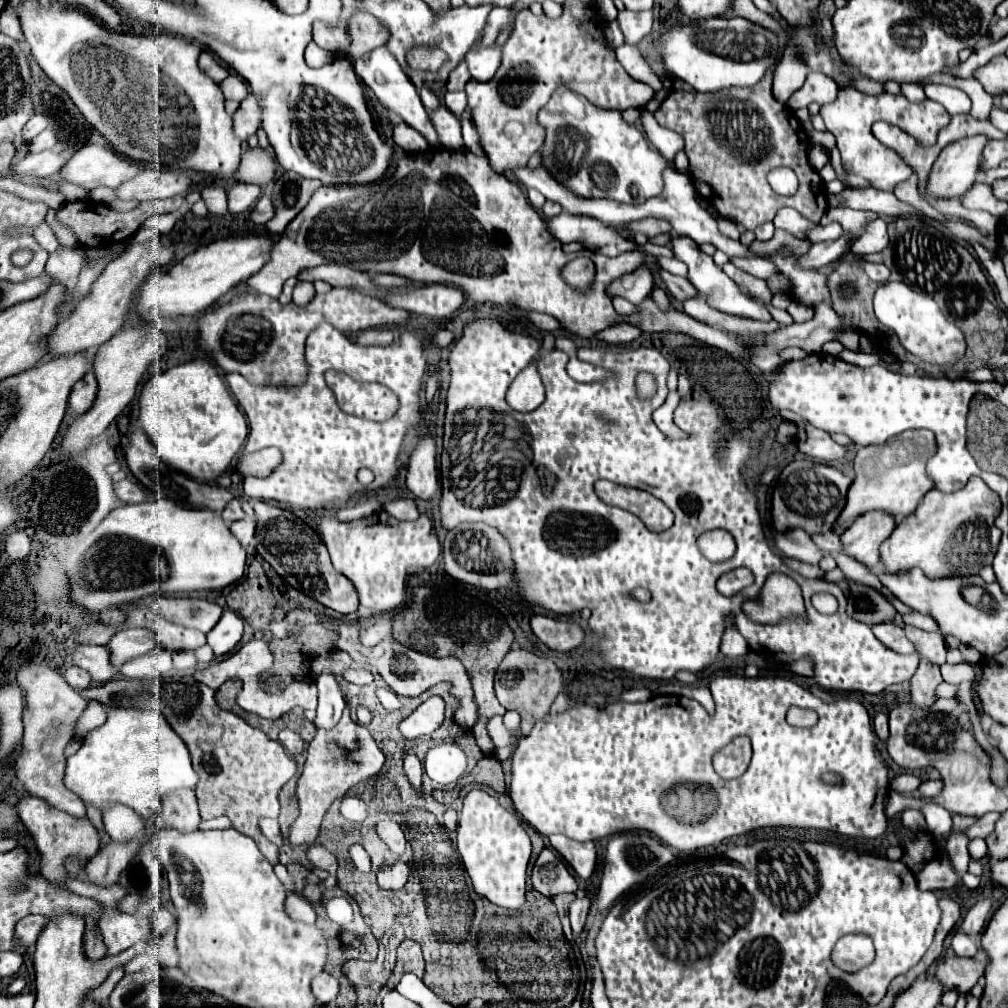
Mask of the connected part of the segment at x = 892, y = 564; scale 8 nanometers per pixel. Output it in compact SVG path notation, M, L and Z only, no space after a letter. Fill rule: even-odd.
M971 478L965 488L945 494L929 490L917 510L895 526L891 538L881 546L881 560L891 574L921 568L927 578L977 574L993 562L1001 530L995 526L1001 502L999 496L985 486L981 478Z

